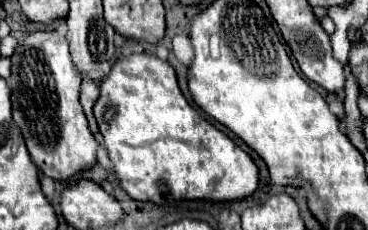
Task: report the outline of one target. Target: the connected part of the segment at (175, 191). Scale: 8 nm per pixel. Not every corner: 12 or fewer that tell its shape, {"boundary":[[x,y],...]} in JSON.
{"boundary":[[121,57],[93,113],[137,201],[241,201],[253,159],[173,67]]}

